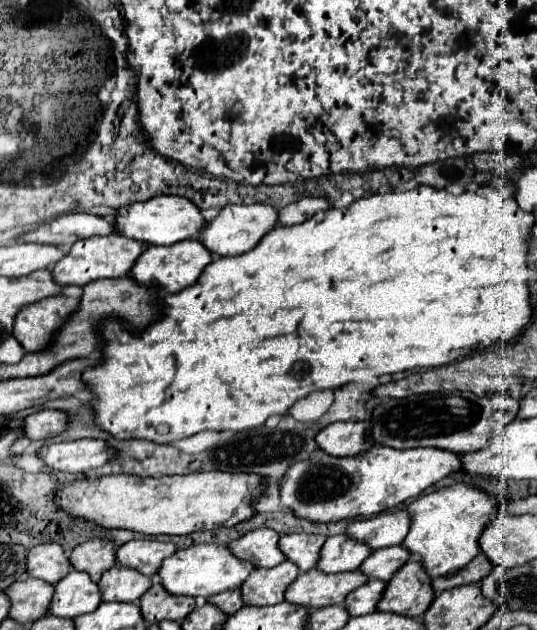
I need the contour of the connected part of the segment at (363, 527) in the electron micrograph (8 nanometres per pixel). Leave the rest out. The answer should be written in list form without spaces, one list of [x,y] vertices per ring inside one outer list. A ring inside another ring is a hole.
[[[407,510],[383,512],[383,514],[377,514],[373,518],[355,520],[347,528],[347,534],[351,538],[355,538],[357,542],[365,542],[373,550],[401,544],[405,540],[407,532],[409,532]]]

